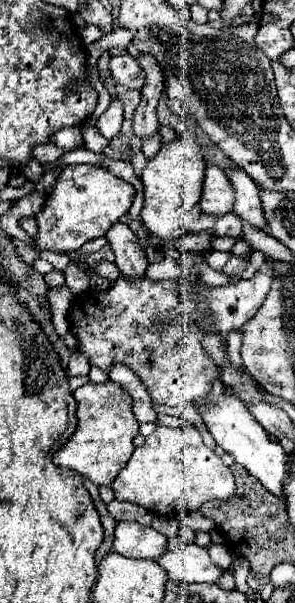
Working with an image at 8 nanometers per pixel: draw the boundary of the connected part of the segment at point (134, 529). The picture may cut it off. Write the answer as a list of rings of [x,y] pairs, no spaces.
[[[117,522],[113,550],[127,558],[157,560],[167,552],[167,536],[137,522]]]

